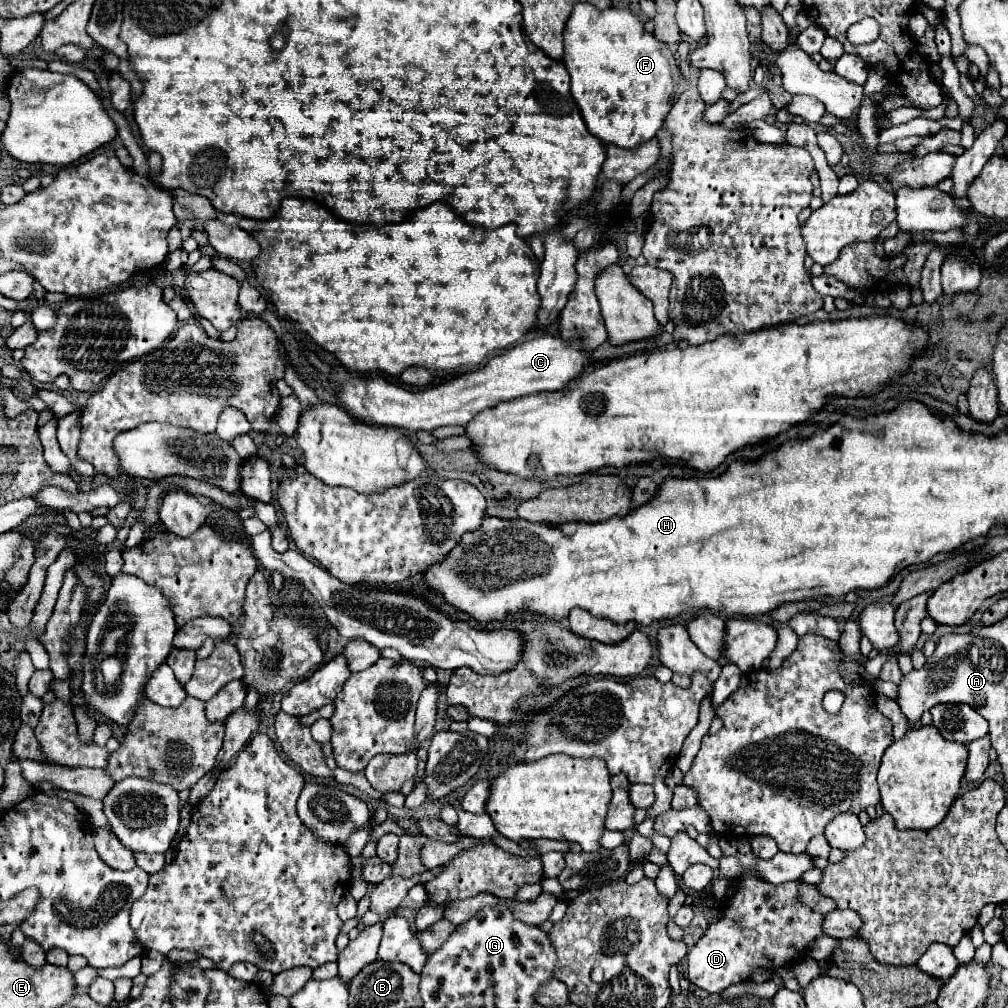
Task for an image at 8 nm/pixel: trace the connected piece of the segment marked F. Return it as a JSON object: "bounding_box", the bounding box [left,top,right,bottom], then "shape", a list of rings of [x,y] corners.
{"bounding_box":[564,2,680,148],"shape":[[[576,2],[574,10],[564,28],[564,66],[570,74],[570,94],[580,106],[582,118],[592,136],[606,144],[616,144],[618,148],[636,148],[648,142],[662,128],[668,116],[674,90],[680,80],[680,70],[674,52],[668,44],[662,44],[654,34],[646,32],[644,22],[628,8],[608,8],[600,10],[588,2]]]}

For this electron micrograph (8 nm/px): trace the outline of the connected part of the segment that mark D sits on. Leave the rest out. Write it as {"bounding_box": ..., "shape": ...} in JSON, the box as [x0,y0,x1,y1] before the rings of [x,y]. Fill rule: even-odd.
{"bounding_box":[688,874,824,992],"shape":[[[748,874],[748,878],[744,876],[736,882],[736,894],[728,900],[724,916],[710,924],[700,942],[688,950],[688,980],[706,992],[722,992],[746,980],[756,968],[778,970],[804,956],[808,944],[824,932],[822,914],[812,912],[796,900],[798,884],[786,882],[772,886],[756,874]]]}

